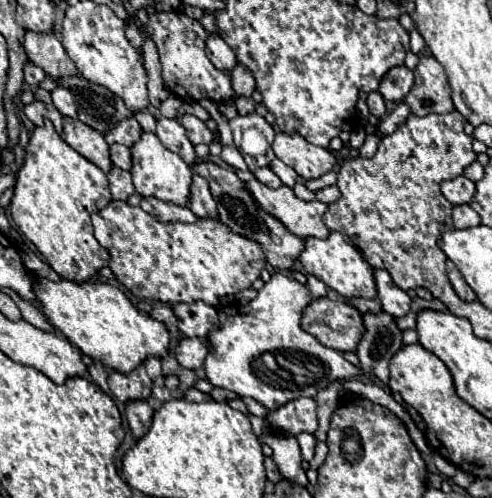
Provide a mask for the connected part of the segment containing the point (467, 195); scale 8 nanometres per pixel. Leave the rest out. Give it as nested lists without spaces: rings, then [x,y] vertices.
[[[457,176],[453,180],[441,182],[441,192],[453,206],[469,204],[475,194],[475,184],[465,176]]]

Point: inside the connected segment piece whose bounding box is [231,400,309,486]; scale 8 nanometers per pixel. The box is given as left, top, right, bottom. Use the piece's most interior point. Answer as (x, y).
(286, 453)

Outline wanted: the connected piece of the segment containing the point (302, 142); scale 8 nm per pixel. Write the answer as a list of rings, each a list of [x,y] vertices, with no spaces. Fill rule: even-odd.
[[[277,132],[273,152],[303,178],[319,178],[335,168],[335,156],[321,146],[309,144],[301,134]]]

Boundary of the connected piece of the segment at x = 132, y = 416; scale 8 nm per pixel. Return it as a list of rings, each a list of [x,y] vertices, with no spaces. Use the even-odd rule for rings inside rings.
[[[129,400],[127,402],[127,420],[129,420],[129,428],[135,436],[135,440],[139,440],[149,430],[149,424],[153,420],[153,408],[149,406],[147,400]]]

